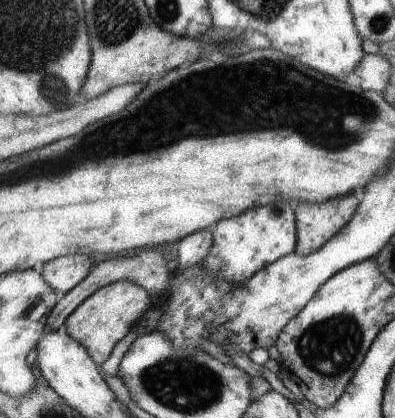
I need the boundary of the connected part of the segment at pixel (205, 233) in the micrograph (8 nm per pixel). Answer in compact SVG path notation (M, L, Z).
M212 229L197 231L191 236L181 239L177 245L177 256L179 257L179 269L176 275L189 267L198 266L211 253L214 247L214 236Z

